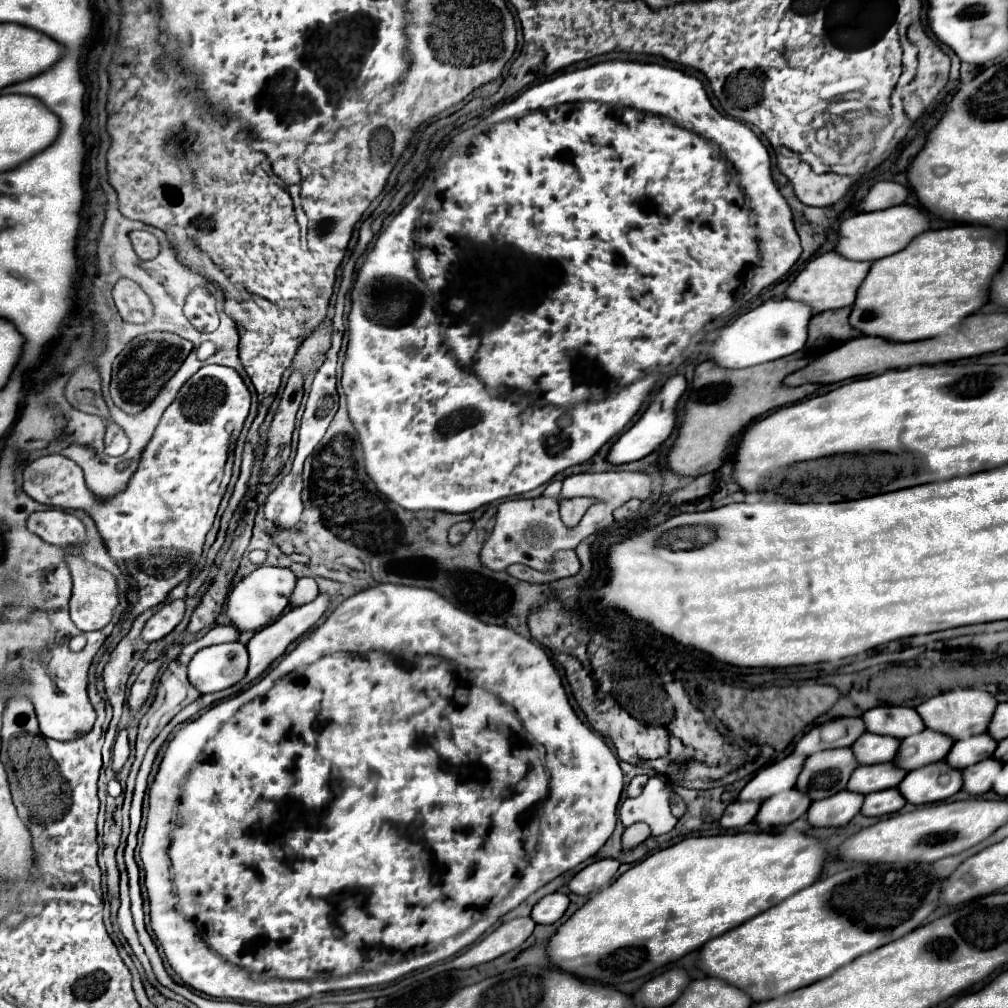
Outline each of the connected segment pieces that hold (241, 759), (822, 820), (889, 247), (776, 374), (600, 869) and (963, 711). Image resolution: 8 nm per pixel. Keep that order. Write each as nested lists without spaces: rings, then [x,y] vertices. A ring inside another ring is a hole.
[[[376,584],[340,602],[336,610],[292,652],[298,654],[300,670],[288,674],[288,666],[282,662],[282,666],[270,670],[242,694],[218,702],[200,718],[184,724],[170,740],[148,792],[148,822],[140,856],[150,898],[150,926],[164,948],[168,964],[186,986],[214,998],[264,1006],[290,1006],[322,992],[360,990],[392,982],[404,974],[458,954],[532,892],[594,856],[614,832],[618,820],[616,808],[624,790],[624,772],[618,758],[604,736],[582,724],[576,716],[558,670],[544,648],[530,638],[524,638],[506,626],[484,624],[478,616],[456,608],[434,590],[404,584]],[[488,782],[494,786],[496,794],[488,794],[488,790],[492,790]]]
[[[842,790],[840,794],[834,794],[832,798],[812,802],[806,812],[806,820],[814,828],[844,826],[860,812],[862,800],[864,800],[862,794]]]
[[[900,204],[878,212],[862,212],[846,218],[838,226],[838,242],[834,246],[834,252],[842,254],[848,260],[874,262],[900,252],[916,234],[922,234],[926,230],[928,230],[928,214],[914,206]]]
[[[802,350],[788,358],[744,370],[722,370],[712,362],[702,362],[696,366],[694,380],[684,402],[684,418],[680,422],[678,436],[668,452],[668,468],[680,476],[694,478],[718,470],[726,458],[726,448],[734,434],[738,434],[754,418],[766,414],[768,410],[794,404],[818,388],[814,384],[804,384],[798,388],[782,384],[788,374],[796,372],[796,368],[800,370],[818,354],[820,350]]]
[[[604,858],[604,860],[596,860],[592,864],[588,864],[586,868],[582,868],[568,884],[568,888],[574,892],[574,894],[582,894],[582,896],[588,896],[588,894],[594,894],[598,892],[600,888],[606,888],[616,870],[618,870],[620,862],[618,860],[612,860],[612,858]]]
[[[958,688],[958,690],[944,692],[944,694],[924,700],[920,706],[916,706],[916,712],[924,720],[926,728],[936,730],[940,734],[948,734],[956,742],[956,740],[970,738],[976,734],[984,734],[992,720],[996,704],[998,702],[994,700],[994,696],[990,692],[976,690],[976,688]]]

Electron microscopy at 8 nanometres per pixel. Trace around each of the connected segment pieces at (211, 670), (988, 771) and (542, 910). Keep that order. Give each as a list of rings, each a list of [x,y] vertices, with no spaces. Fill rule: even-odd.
[[[226,642],[202,648],[188,664],[190,684],[200,692],[220,692],[246,676],[248,652],[242,642]]]
[[[988,758],[984,762],[978,762],[974,766],[968,766],[964,768],[964,784],[962,784],[962,790],[972,794],[972,796],[978,796],[978,794],[984,794],[992,788],[992,782],[994,778],[998,776],[998,772],[1002,770],[1002,764],[994,758]]]
[[[554,892],[544,896],[534,908],[532,908],[532,920],[536,924],[552,924],[562,918],[562,914],[568,908],[568,896]]]

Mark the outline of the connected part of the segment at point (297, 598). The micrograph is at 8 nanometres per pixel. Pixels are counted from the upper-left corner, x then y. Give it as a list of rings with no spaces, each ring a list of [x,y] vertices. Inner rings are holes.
[[[300,578],[296,582],[296,588],[292,592],[292,598],[290,598],[290,606],[296,608],[300,604],[308,604],[312,602],[314,598],[318,596],[318,584],[314,578]]]

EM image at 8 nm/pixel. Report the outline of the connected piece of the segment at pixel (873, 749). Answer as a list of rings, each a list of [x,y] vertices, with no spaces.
[[[864,732],[850,748],[860,764],[880,764],[880,762],[892,762],[898,746],[900,742],[892,736]]]

